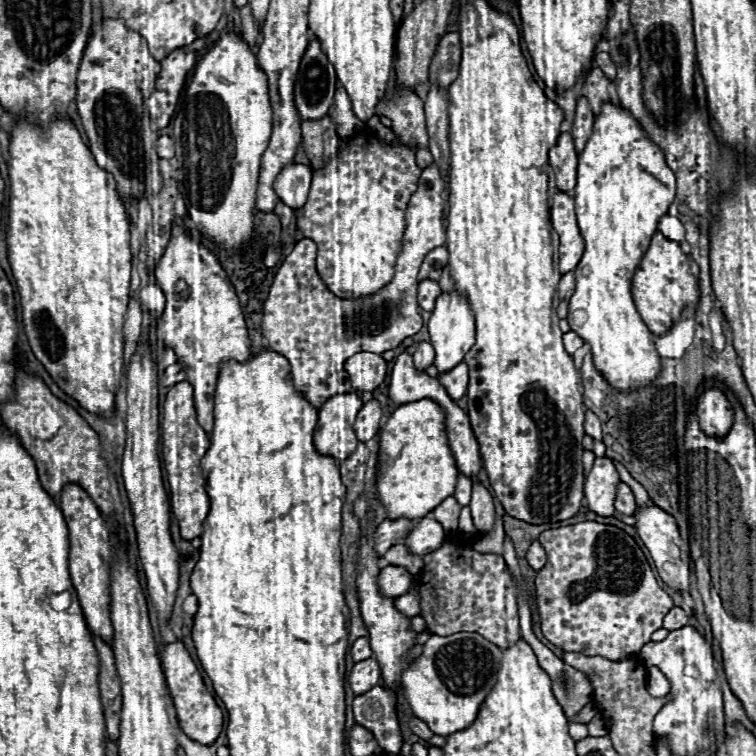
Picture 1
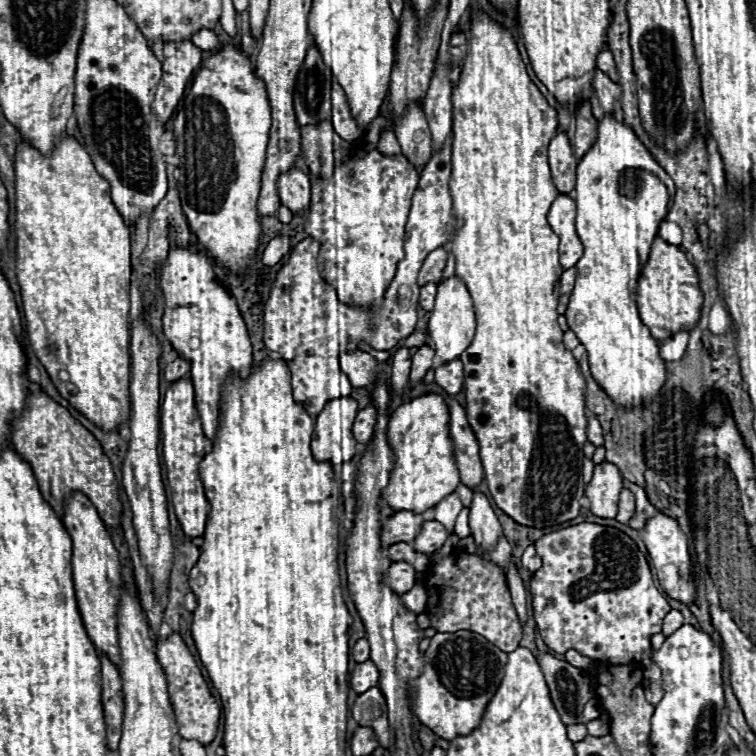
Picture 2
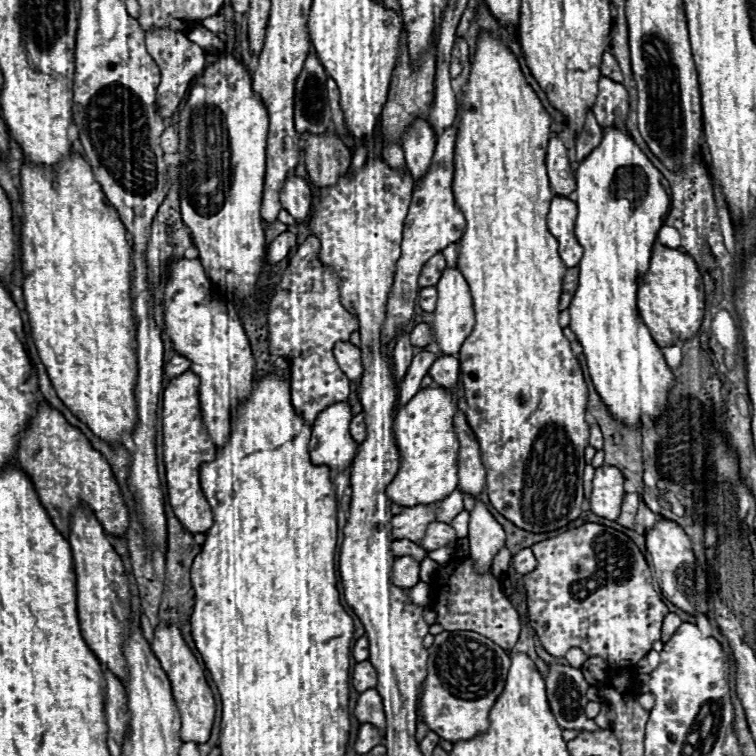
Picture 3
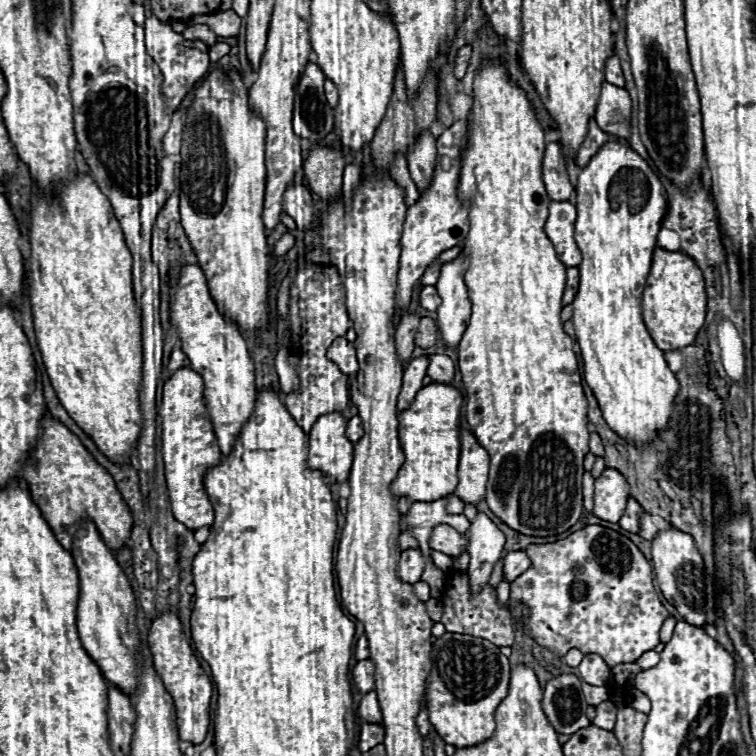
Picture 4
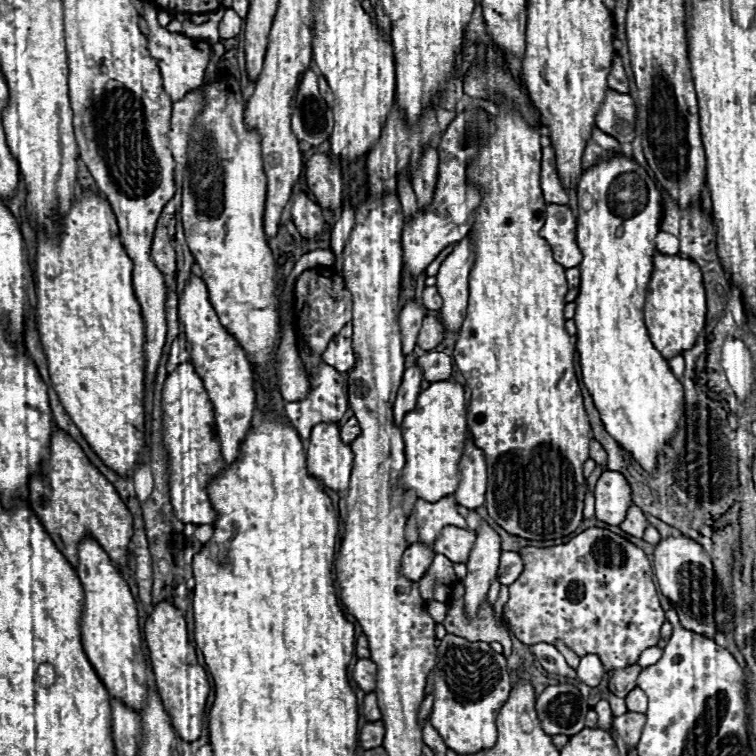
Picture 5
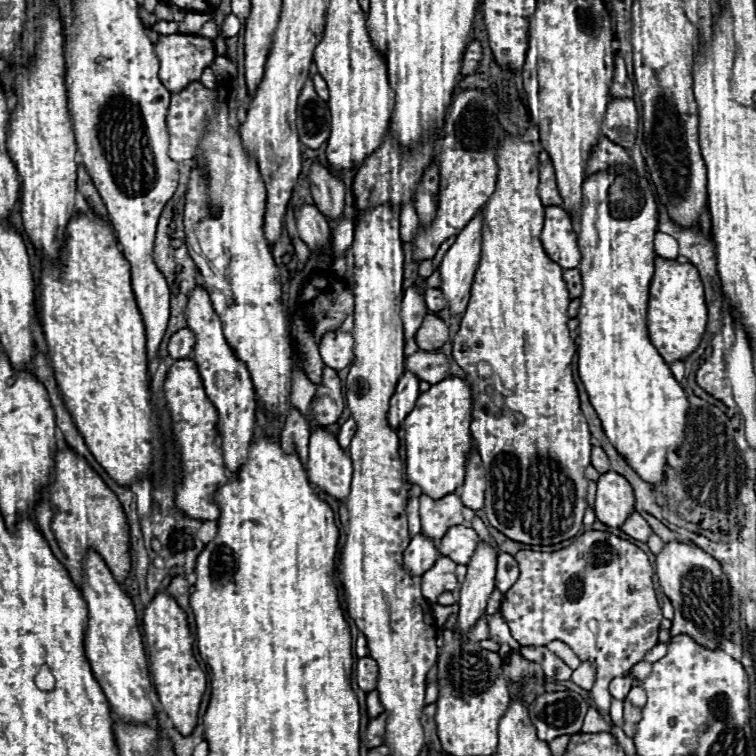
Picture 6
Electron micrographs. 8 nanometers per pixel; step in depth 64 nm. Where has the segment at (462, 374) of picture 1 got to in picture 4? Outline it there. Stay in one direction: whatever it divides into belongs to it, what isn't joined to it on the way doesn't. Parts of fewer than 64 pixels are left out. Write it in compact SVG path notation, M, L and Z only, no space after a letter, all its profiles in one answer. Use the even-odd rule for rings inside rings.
M432 354L430 356L430 366L428 366L428 376L434 382L442 382L442 384L450 384L454 378L454 360L446 354Z

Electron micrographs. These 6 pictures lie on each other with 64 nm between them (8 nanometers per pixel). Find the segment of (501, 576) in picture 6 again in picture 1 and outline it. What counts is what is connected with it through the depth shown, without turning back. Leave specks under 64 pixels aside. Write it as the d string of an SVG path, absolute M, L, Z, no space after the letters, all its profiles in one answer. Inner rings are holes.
M538 540L532 542L532 546L530 546L528 554L526 554L526 560L528 560L528 564L530 564L534 570L540 570L540 568L546 564L546 552L544 552L544 548L540 546Z

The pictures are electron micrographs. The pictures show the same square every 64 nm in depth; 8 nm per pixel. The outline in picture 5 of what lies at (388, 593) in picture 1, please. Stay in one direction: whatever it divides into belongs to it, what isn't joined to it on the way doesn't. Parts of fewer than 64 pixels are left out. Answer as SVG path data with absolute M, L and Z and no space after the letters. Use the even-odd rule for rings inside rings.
M420 542L408 546L408 550L404 552L404 558L402 558L402 574L412 580L412 582L418 582L424 572L430 568L432 564L432 558L434 558L434 550L432 546L424 546Z

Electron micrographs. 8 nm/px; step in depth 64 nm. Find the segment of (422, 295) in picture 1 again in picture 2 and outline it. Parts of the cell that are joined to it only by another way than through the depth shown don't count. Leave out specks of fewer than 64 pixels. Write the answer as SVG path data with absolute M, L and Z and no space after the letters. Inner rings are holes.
M434 282L420 286L420 306L422 306L424 310L432 310L432 308L434 308L436 288L438 288L438 284L434 284Z

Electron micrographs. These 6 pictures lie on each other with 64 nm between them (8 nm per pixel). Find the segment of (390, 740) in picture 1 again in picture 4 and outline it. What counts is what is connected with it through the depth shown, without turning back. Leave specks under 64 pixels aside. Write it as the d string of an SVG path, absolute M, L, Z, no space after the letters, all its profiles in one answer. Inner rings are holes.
M368 692L364 694L364 698L360 700L360 706L358 706L358 716L368 722L368 724L380 724L382 722L382 712L380 712L380 704L378 704L378 698L376 698L376 692Z

